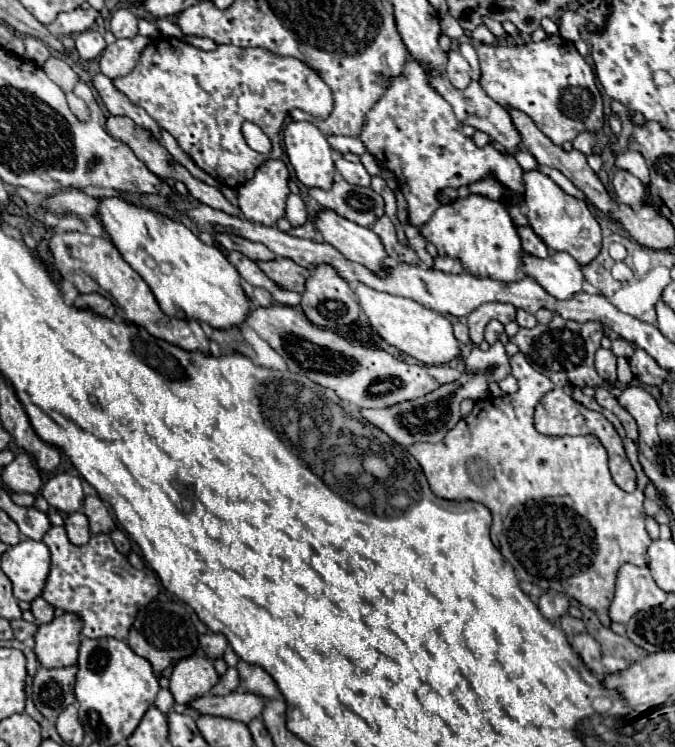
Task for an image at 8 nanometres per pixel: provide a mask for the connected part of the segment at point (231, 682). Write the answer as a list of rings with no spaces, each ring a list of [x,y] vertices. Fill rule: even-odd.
[[[228,668],[224,672],[224,676],[220,678],[220,682],[214,686],[212,694],[228,694],[232,690],[238,688],[238,670],[236,668]]]

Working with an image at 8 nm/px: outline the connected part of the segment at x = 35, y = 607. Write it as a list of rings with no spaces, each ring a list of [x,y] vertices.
[[[38,596],[32,602],[32,608],[30,610],[32,610],[32,614],[34,614],[34,618],[36,618],[38,624],[46,624],[46,622],[50,622],[54,618],[54,608],[42,596]]]

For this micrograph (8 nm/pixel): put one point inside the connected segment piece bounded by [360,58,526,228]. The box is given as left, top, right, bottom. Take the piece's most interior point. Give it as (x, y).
(412, 131)

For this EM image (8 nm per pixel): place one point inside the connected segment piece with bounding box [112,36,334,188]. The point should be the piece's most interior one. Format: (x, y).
(202, 98)

